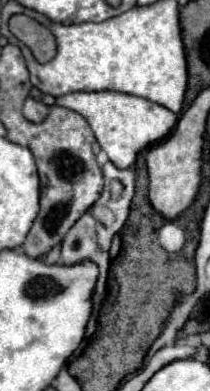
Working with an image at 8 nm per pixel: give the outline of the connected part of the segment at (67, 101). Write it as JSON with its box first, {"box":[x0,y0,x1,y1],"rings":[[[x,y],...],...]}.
{"box":[56,90,178,168],"rings":[[[104,90],[104,92],[70,92],[64,96],[58,96],[56,102],[58,102],[58,106],[70,108],[88,120],[100,148],[108,154],[110,162],[116,168],[134,166],[138,152],[142,148],[162,140],[164,136],[168,136],[168,132],[178,122],[178,116],[174,112],[170,112],[168,108],[164,108],[156,102],[150,102],[146,98],[132,96],[132,94],[110,92],[110,90]]]}

